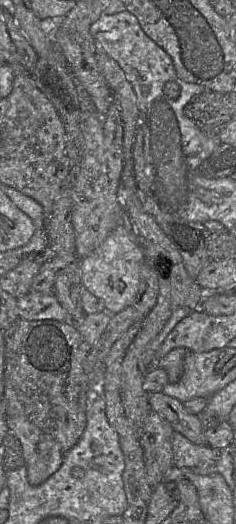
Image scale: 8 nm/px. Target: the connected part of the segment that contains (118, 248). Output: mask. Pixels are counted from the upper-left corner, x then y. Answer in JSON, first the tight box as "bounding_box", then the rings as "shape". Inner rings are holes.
{"bounding_box":[81,224,144,315],"shape":[[[123,224],[118,225],[93,253],[81,259],[82,285],[104,302],[106,312],[115,315],[135,300],[144,259],[144,251],[130,230]]]}

